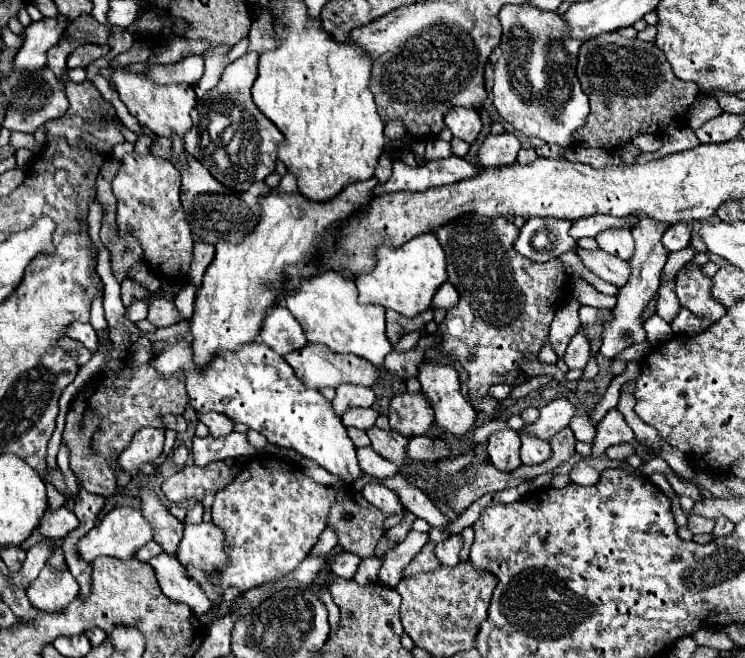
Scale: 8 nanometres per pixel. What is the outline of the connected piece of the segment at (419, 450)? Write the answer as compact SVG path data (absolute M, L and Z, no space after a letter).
M421 435L421 437L411 437L409 439L409 447L407 453L411 459L415 461L439 461L451 455L449 445L439 439L439 437L429 437L429 435Z

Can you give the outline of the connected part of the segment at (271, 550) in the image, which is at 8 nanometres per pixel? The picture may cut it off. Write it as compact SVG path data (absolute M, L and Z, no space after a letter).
M267 455L251 459L231 485L215 493L211 507L213 523L225 533L225 549L231 563L221 571L219 587L213 587L203 573L187 569L203 591L215 601L229 585L249 591L257 585L277 581L291 573L317 543L327 525L327 513L335 501L333 487L325 487L307 477L297 465L289 465Z

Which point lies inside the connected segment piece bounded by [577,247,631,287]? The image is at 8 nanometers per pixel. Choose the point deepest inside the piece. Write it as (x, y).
(612, 269)

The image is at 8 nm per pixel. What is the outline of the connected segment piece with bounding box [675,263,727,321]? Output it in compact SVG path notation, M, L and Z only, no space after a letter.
M687 263L675 277L675 293L681 307L689 309L697 317L719 321L727 309L711 295L711 287L711 277L707 277L701 267L693 263Z

